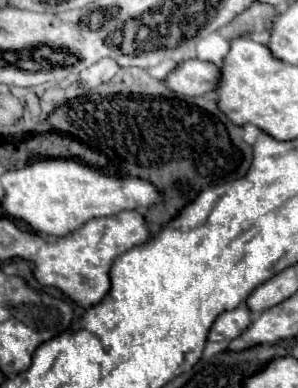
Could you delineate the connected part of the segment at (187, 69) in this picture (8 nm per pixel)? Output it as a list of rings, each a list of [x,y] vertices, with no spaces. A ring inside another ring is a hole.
[[[184,60],[180,62],[162,82],[176,94],[202,96],[216,88],[218,66],[202,60]]]

